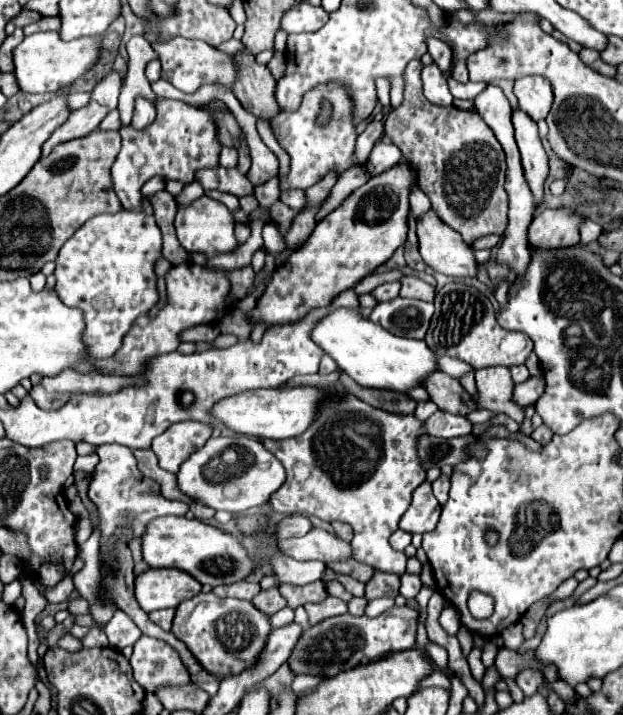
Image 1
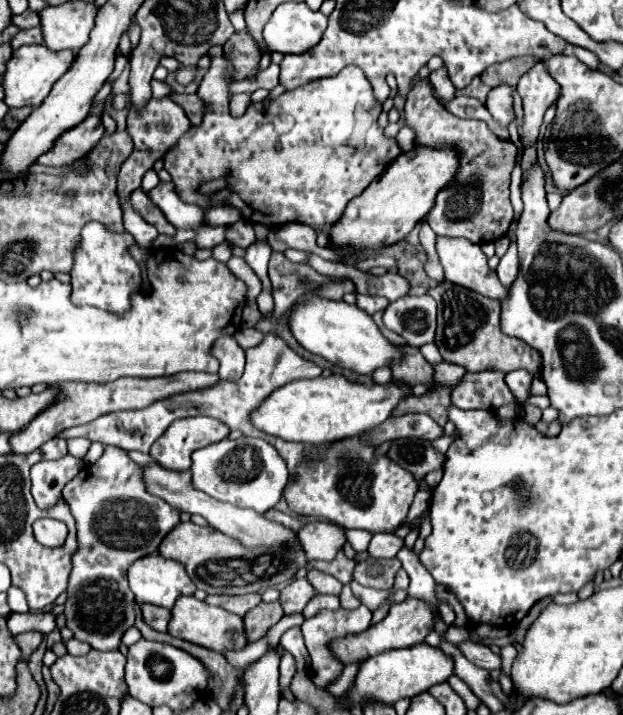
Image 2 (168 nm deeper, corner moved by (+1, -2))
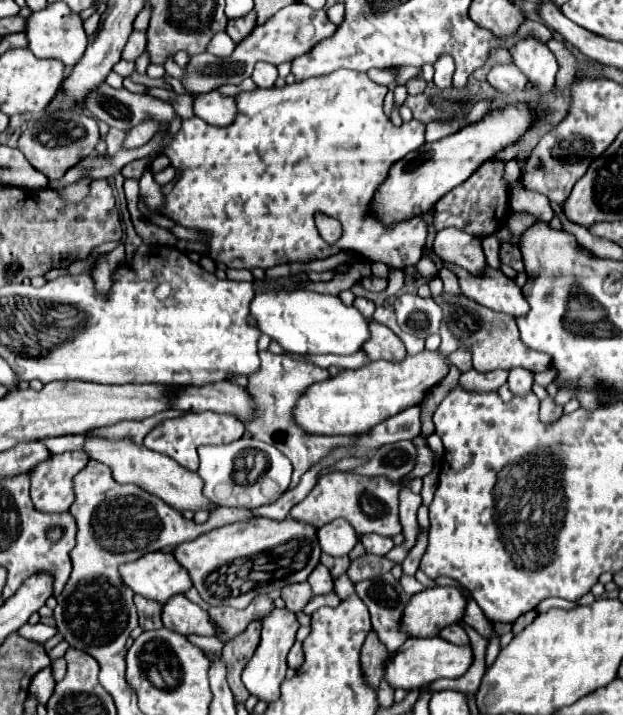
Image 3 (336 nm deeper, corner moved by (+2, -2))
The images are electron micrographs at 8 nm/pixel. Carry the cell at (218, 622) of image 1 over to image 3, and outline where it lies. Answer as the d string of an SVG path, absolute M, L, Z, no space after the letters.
M175 595L163 605L161 613L163 625L175 629L181 635L215 635L215 625L211 623L207 611L189 601L185 595Z

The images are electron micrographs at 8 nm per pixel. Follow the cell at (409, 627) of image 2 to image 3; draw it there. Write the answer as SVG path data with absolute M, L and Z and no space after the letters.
M431 587L413 595L405 607L403 629L413 637L435 637L439 629L459 623L467 599L457 587Z

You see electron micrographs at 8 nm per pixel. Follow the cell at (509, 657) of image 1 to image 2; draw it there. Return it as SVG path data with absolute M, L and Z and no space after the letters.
M464 641L458 645L460 651L466 655L468 661L472 661L474 665L486 669L486 671L492 671L492 669L500 669L502 665L502 657L492 653L486 645L480 645L480 643L472 643L472 641Z

